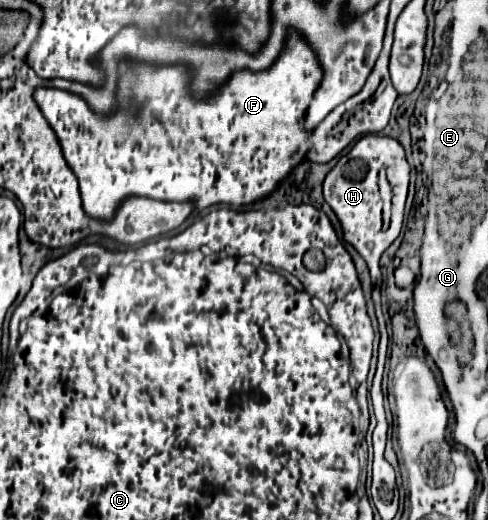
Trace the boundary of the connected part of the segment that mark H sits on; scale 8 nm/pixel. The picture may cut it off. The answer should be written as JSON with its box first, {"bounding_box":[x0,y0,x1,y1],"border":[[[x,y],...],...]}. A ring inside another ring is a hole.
{"bounding_box":[323,134,411,316],"border":[[[367,134],[345,156],[339,158],[337,166],[327,174],[323,182],[325,200],[333,208],[333,212],[337,214],[343,226],[343,240],[349,242],[365,258],[371,270],[373,302],[377,308],[377,316],[383,316],[381,314],[383,276],[379,270],[379,256],[395,242],[395,238],[401,232],[405,200],[407,200],[407,190],[409,190],[409,174],[411,174],[411,168],[405,160],[405,150],[397,140],[389,136]],[[381,170],[385,170],[387,180],[391,184],[391,192],[393,192],[393,216],[391,216],[391,226],[387,230],[383,230],[383,222],[381,222],[381,198],[379,198],[379,186],[377,186],[377,176]]]}

